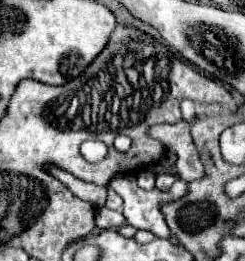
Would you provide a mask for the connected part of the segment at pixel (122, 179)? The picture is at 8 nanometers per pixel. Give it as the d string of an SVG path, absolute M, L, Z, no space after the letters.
M120 175L110 183L110 187L124 199L122 213L124 213L128 225L132 225L136 229L146 229L162 239L172 237L170 229L160 213L160 203L180 199L188 187L186 181L178 179L168 191L162 193L158 189L152 189L152 191L140 189L136 185L134 175Z

